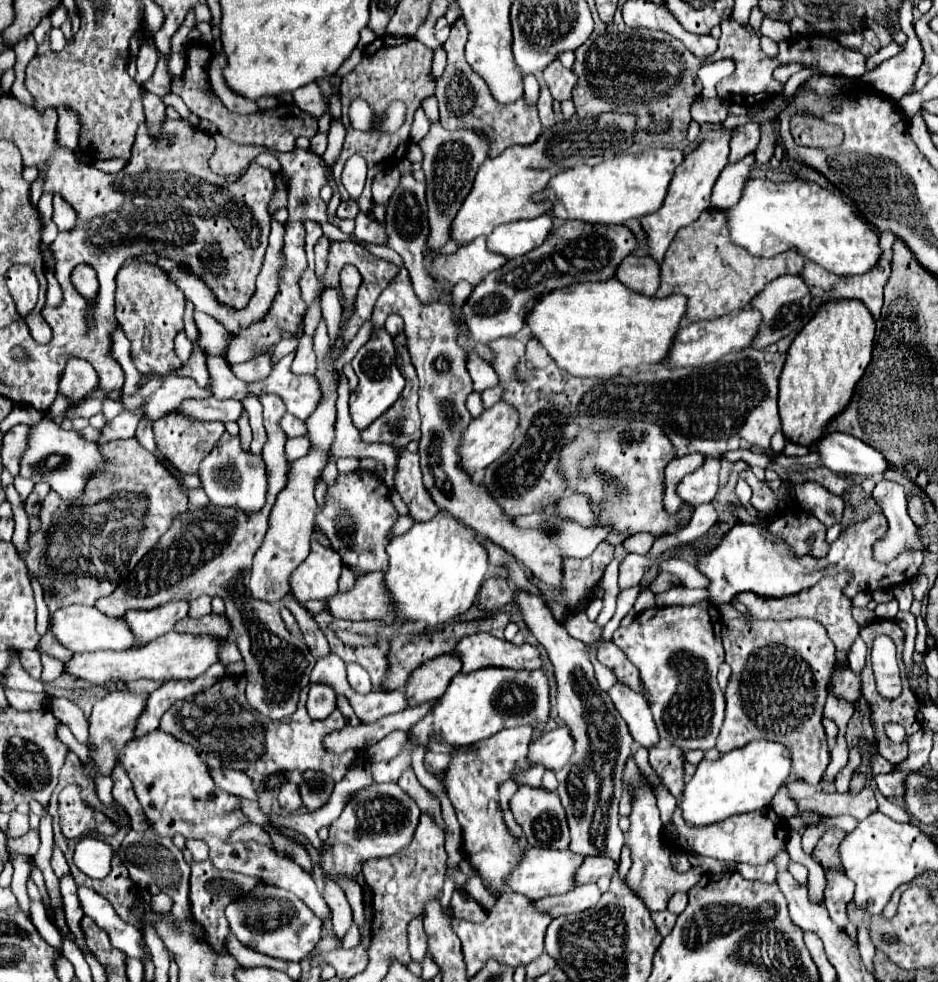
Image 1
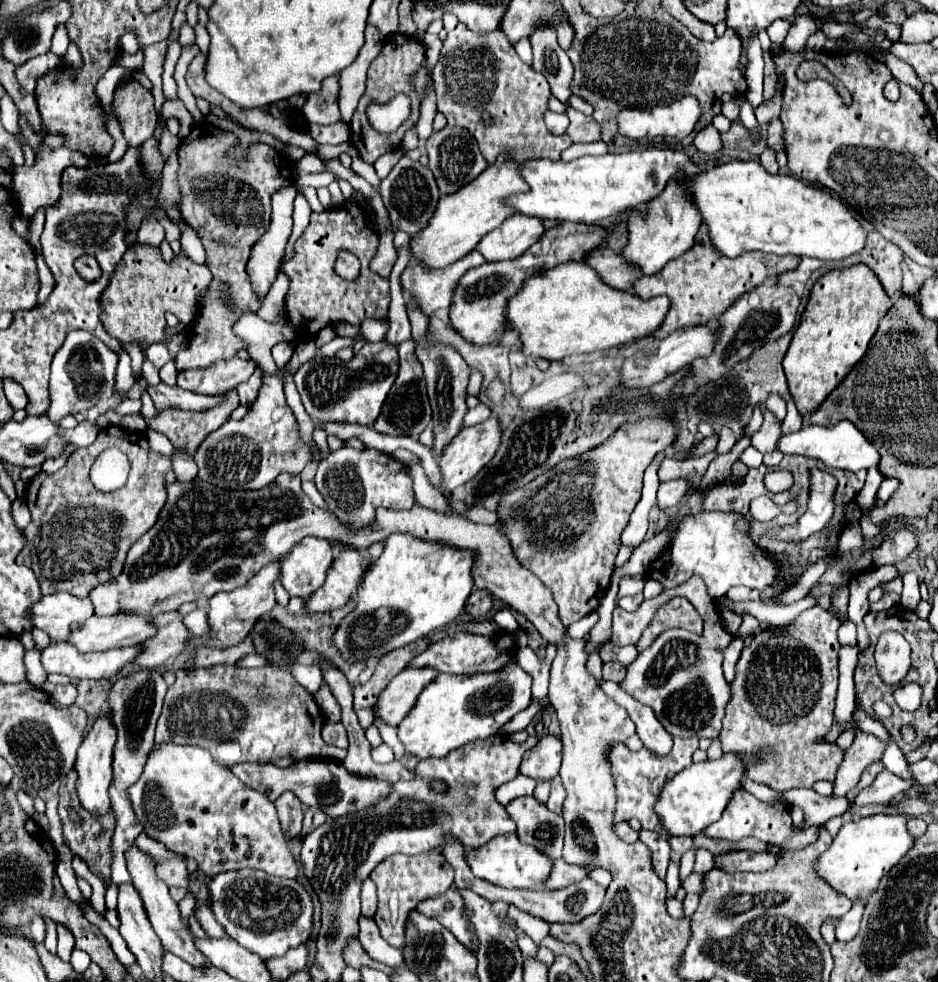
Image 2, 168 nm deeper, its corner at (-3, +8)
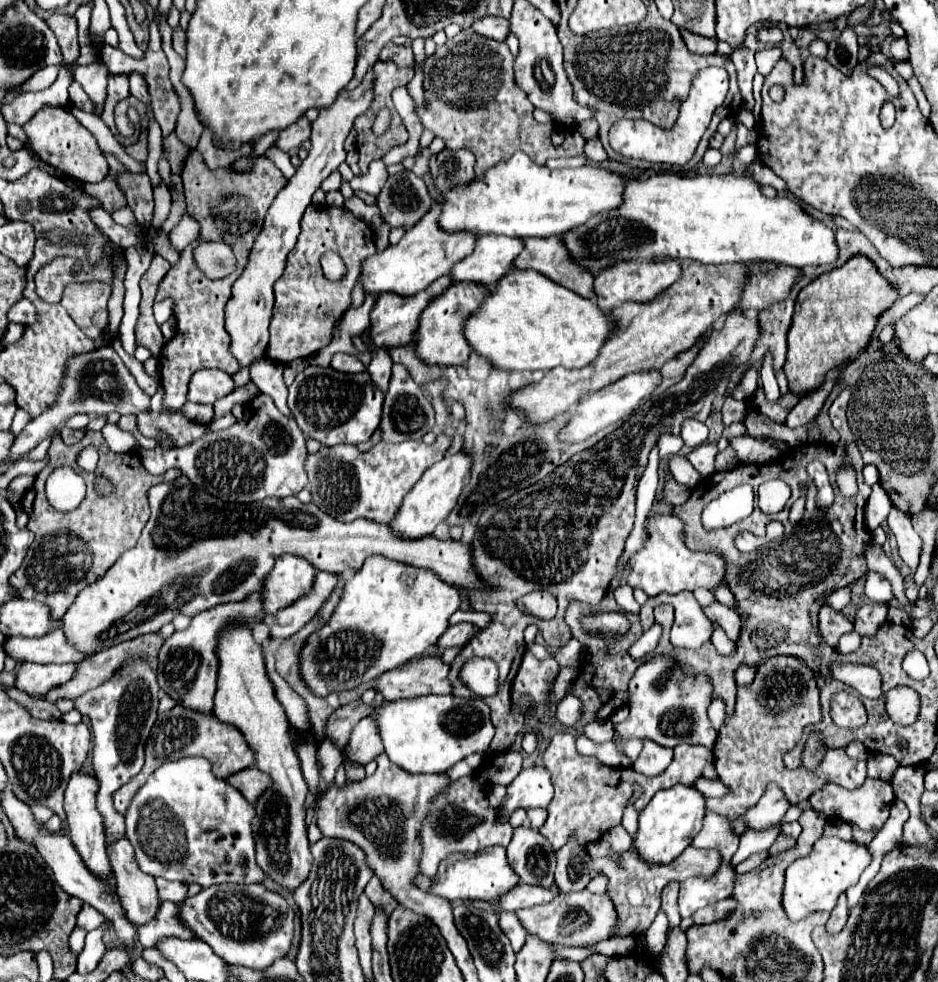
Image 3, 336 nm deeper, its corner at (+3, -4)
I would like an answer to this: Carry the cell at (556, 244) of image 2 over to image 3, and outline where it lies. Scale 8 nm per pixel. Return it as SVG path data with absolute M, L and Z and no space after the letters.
M457 282L429 302L429 306L419 316L419 328L415 332L417 354L425 364L459 366L473 354L469 342L463 338L463 322L467 320L467 316L471 316L471 312L477 310L485 296L487 290L481 284Z

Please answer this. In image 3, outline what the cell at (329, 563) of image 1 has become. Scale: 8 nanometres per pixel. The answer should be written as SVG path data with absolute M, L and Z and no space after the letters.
M283 554L277 558L273 570L265 576L261 588L263 612L273 614L283 606L289 606L299 598L299 594L307 594L311 590L311 582L315 580L315 568L293 554Z

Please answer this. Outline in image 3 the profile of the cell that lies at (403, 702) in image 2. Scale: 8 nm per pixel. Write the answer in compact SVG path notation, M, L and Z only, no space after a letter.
M363 718L351 732L351 738L345 746L345 756L355 764L365 766L381 752L383 744L379 742L379 734L375 734L375 722L371 722L371 718Z

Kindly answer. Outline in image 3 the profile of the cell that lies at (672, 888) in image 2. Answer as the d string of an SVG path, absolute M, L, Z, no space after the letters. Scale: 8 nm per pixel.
M663 910L657 914L653 926L645 932L645 942L647 942L647 950L655 956L663 950L665 946L665 940L667 940L667 918L663 914Z

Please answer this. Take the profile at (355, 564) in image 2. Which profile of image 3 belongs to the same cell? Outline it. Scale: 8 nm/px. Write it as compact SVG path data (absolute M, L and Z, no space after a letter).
M317 572L309 594L297 598L291 606L285 606L283 610L277 610L275 614L267 614L263 618L263 622L269 626L269 638L283 640L295 634L297 630L301 630L329 598L335 584L337 584L337 576L327 572Z

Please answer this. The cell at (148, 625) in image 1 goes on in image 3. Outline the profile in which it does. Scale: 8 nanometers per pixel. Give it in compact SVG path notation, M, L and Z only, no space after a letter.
M51 630L41 638L23 638L11 636L3 642L3 652L15 662L37 662L37 664L65 664L81 662L89 658L67 646L61 630Z

